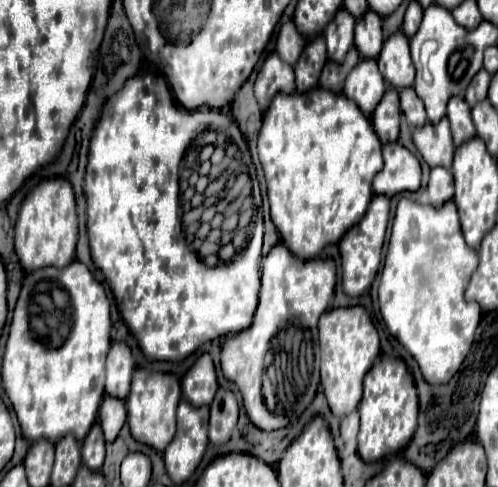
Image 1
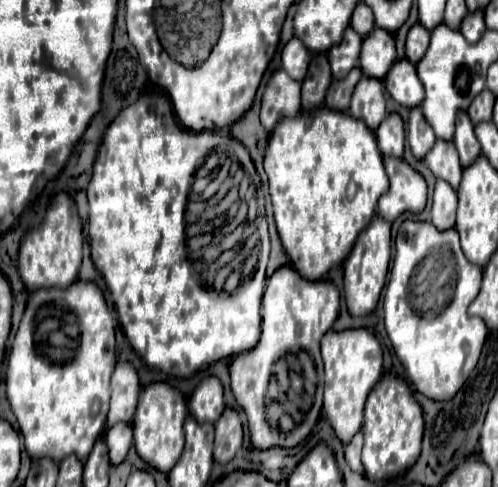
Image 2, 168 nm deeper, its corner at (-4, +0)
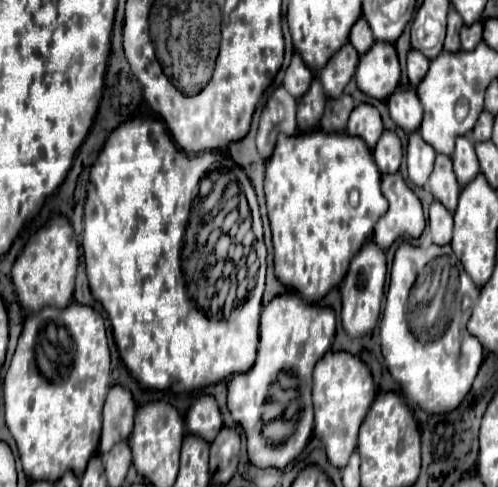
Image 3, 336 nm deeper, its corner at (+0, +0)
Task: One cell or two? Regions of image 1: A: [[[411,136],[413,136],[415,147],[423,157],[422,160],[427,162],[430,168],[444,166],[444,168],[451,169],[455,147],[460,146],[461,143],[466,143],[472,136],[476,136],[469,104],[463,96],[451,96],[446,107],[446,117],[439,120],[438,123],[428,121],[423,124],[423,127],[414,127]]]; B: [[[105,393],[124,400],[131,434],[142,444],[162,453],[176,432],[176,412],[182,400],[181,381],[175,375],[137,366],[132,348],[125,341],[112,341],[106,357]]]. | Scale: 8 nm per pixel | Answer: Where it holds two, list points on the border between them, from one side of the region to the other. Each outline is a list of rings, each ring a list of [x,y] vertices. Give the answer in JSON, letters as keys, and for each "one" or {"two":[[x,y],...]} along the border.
{"A":{"two":[[446,117],[449,122],[452,141],[456,146]]},"B":{"two":[[137,366],[131,375],[129,390],[125,400]]}}

